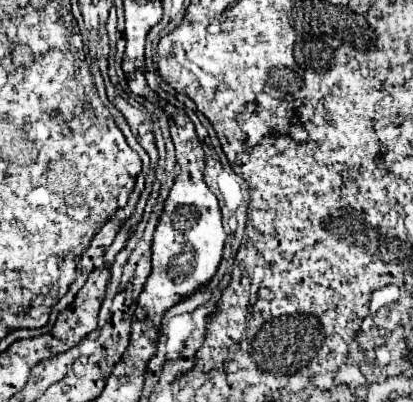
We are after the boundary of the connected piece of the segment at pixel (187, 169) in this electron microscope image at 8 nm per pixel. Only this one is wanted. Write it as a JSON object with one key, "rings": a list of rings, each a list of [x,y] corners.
{"rings":[[[173,105],[165,107],[169,115],[169,127],[171,127],[171,139],[177,153],[177,163],[181,167],[179,177],[175,179],[171,193],[165,201],[163,213],[159,217],[159,223],[153,233],[153,273],[149,275],[137,303],[135,323],[131,323],[131,345],[121,357],[121,363],[115,367],[115,375],[145,375],[145,365],[149,357],[155,353],[157,333],[161,325],[163,313],[173,307],[179,299],[191,295],[201,285],[209,283],[215,275],[223,245],[225,245],[225,231],[221,225],[221,211],[217,205],[217,197],[211,193],[211,189],[203,181],[203,167],[205,157],[201,143],[197,139],[195,127],[185,111],[175,109]]]}

